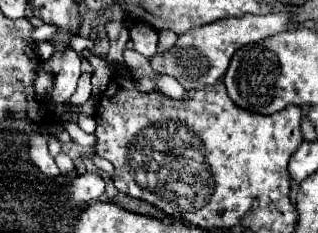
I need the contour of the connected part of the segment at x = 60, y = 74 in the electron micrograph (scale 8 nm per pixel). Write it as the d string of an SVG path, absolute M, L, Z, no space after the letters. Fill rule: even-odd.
M67 49L65 53L51 55L47 65L53 71L51 97L57 99L59 103L69 103L69 97L73 95L73 91L77 87L77 79L81 75L79 55L73 49Z

